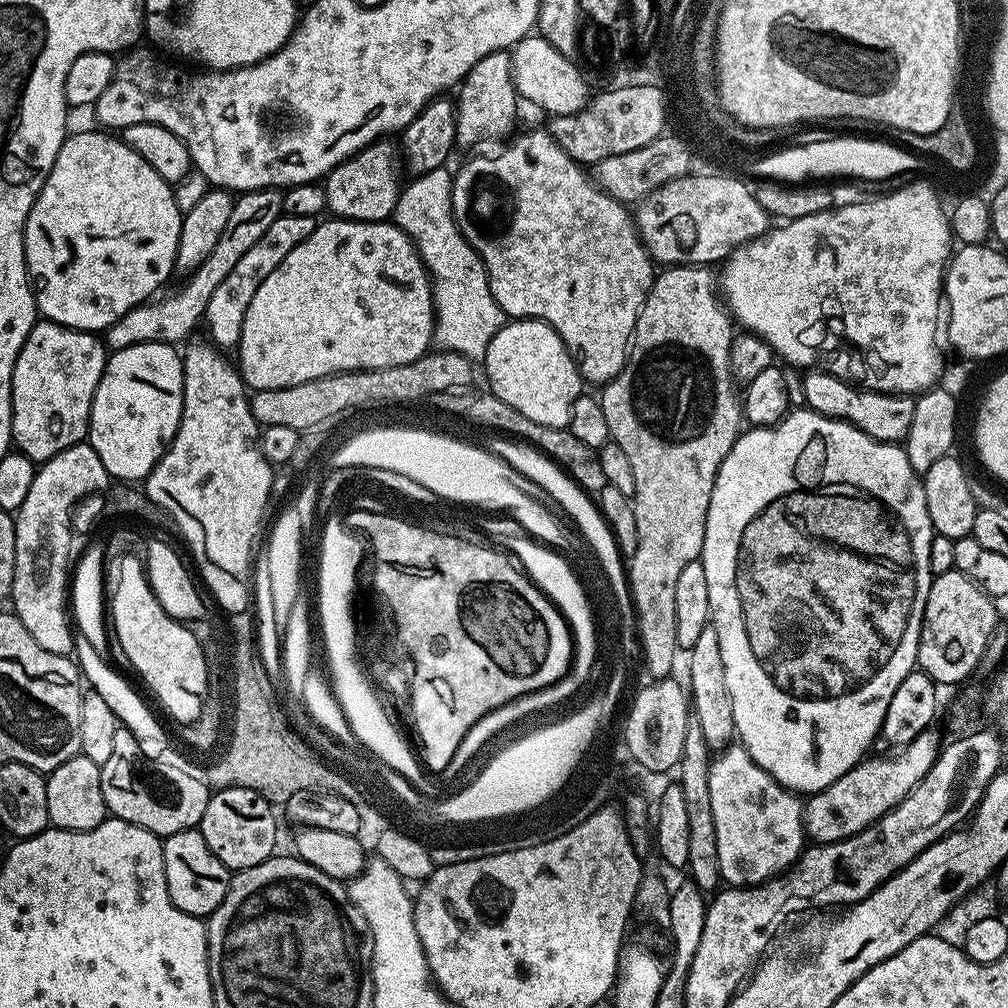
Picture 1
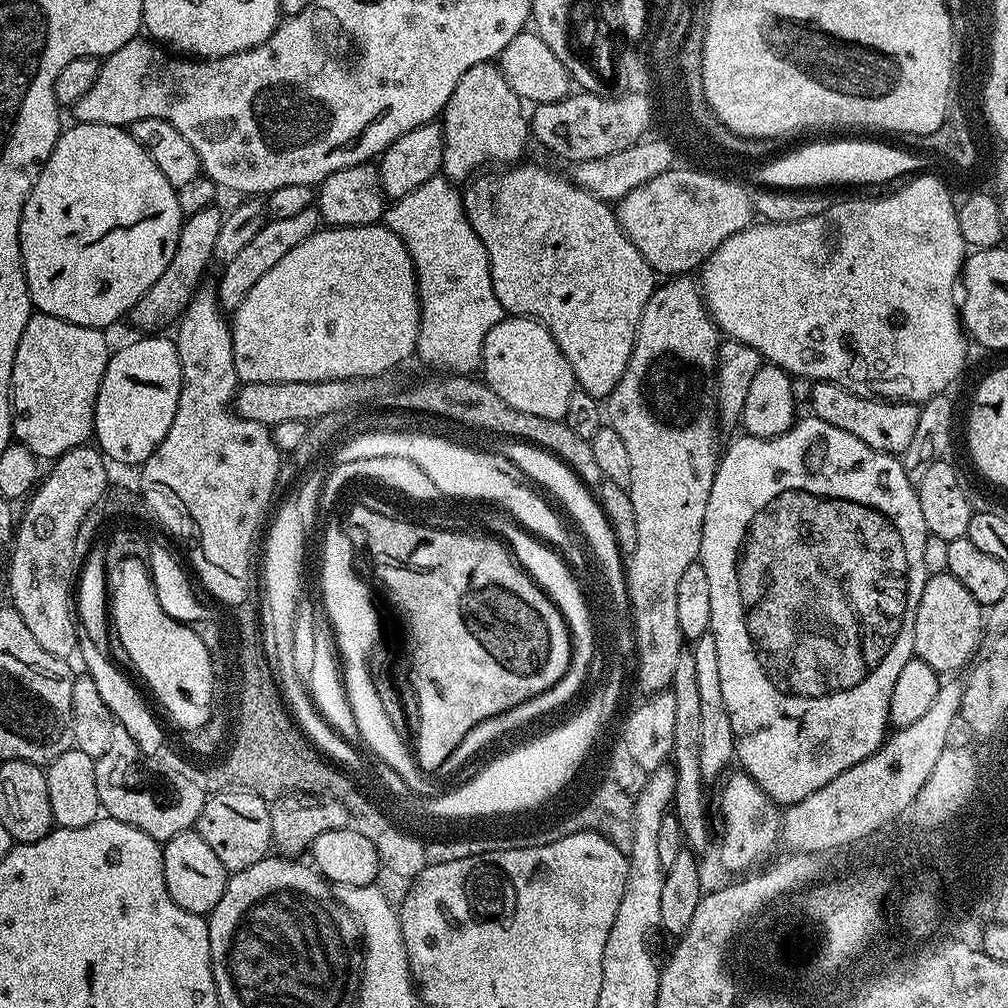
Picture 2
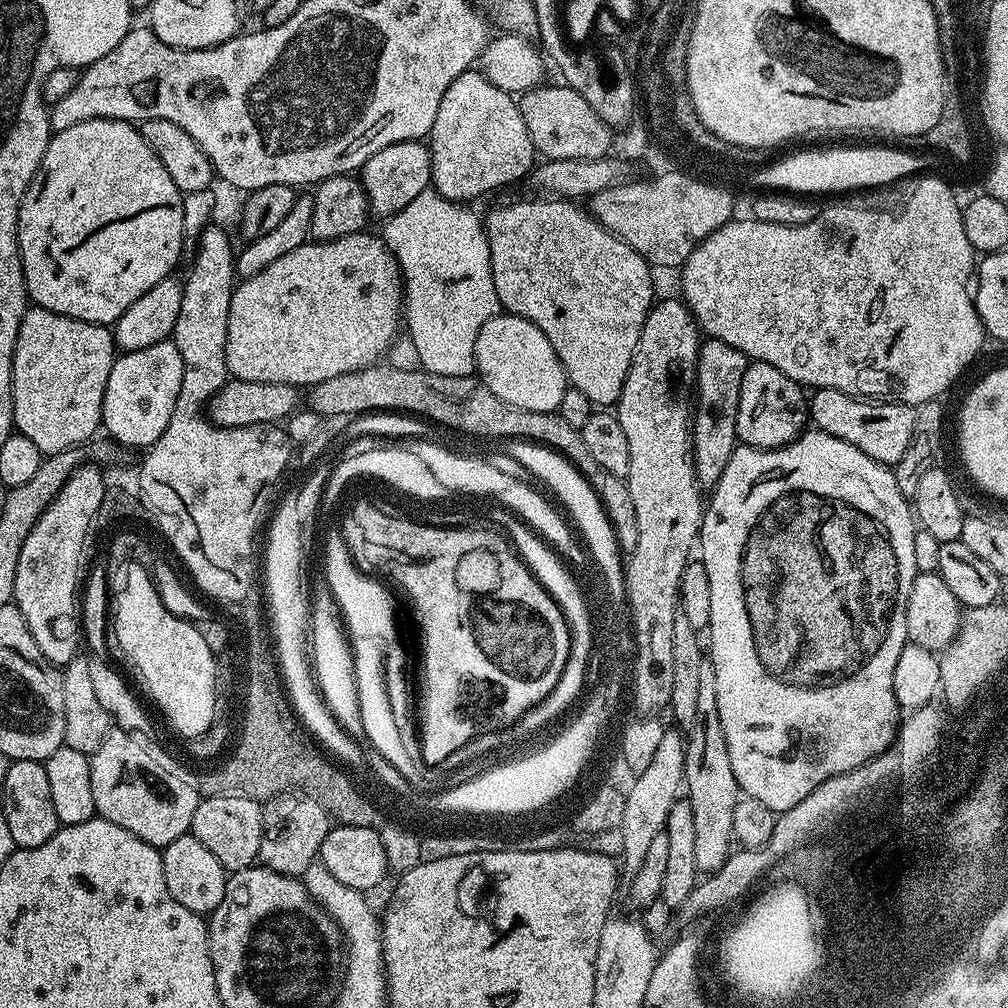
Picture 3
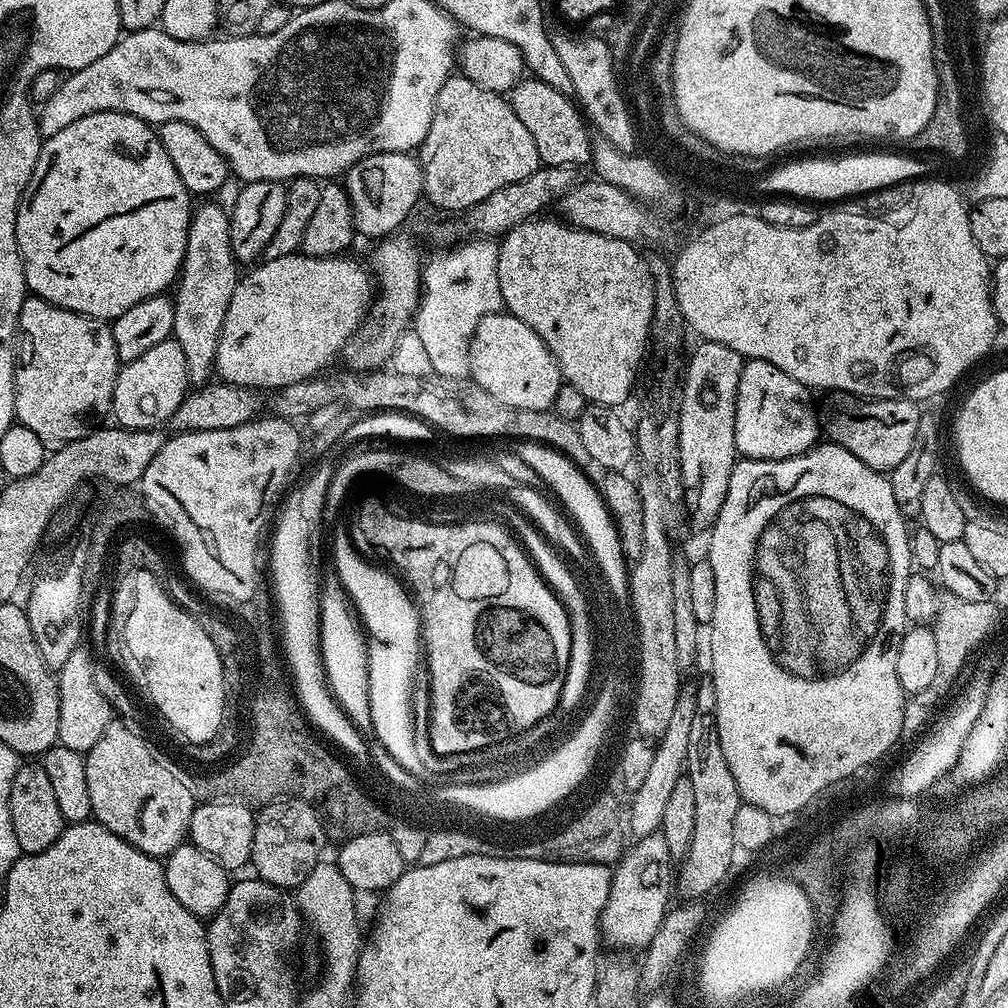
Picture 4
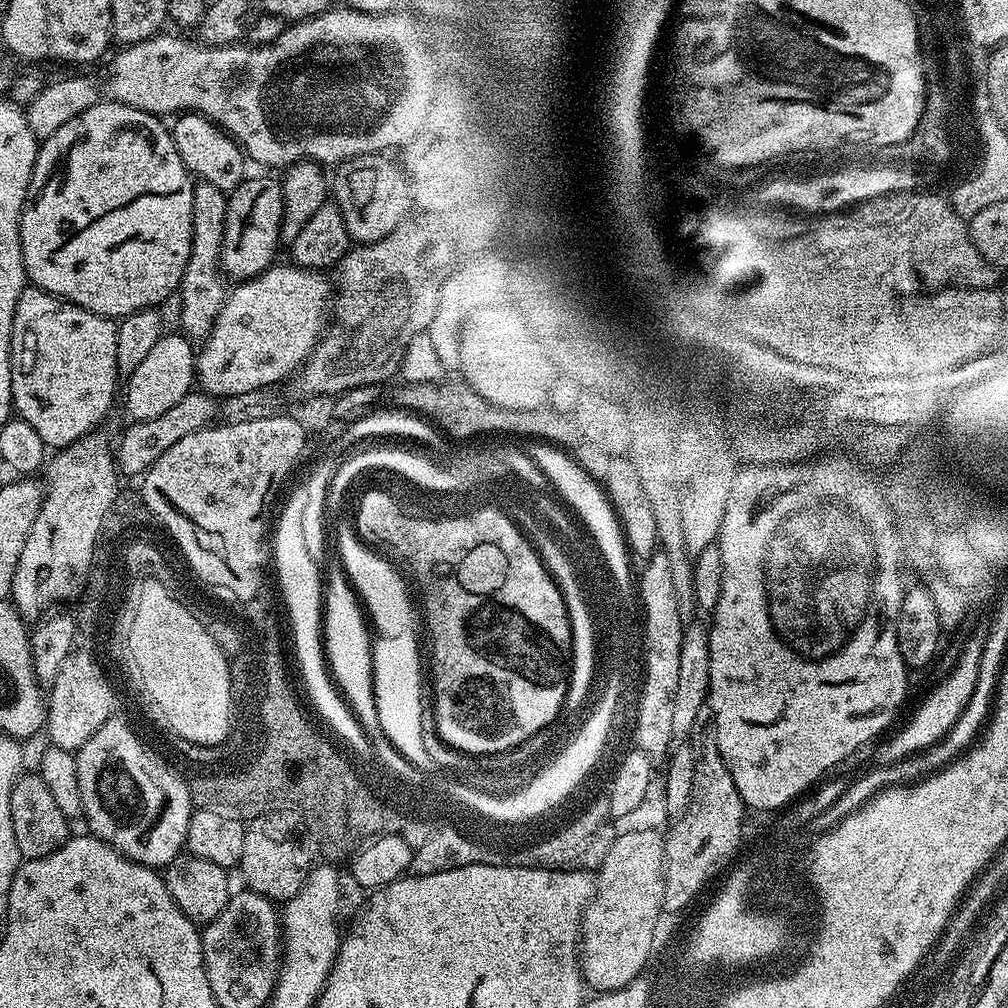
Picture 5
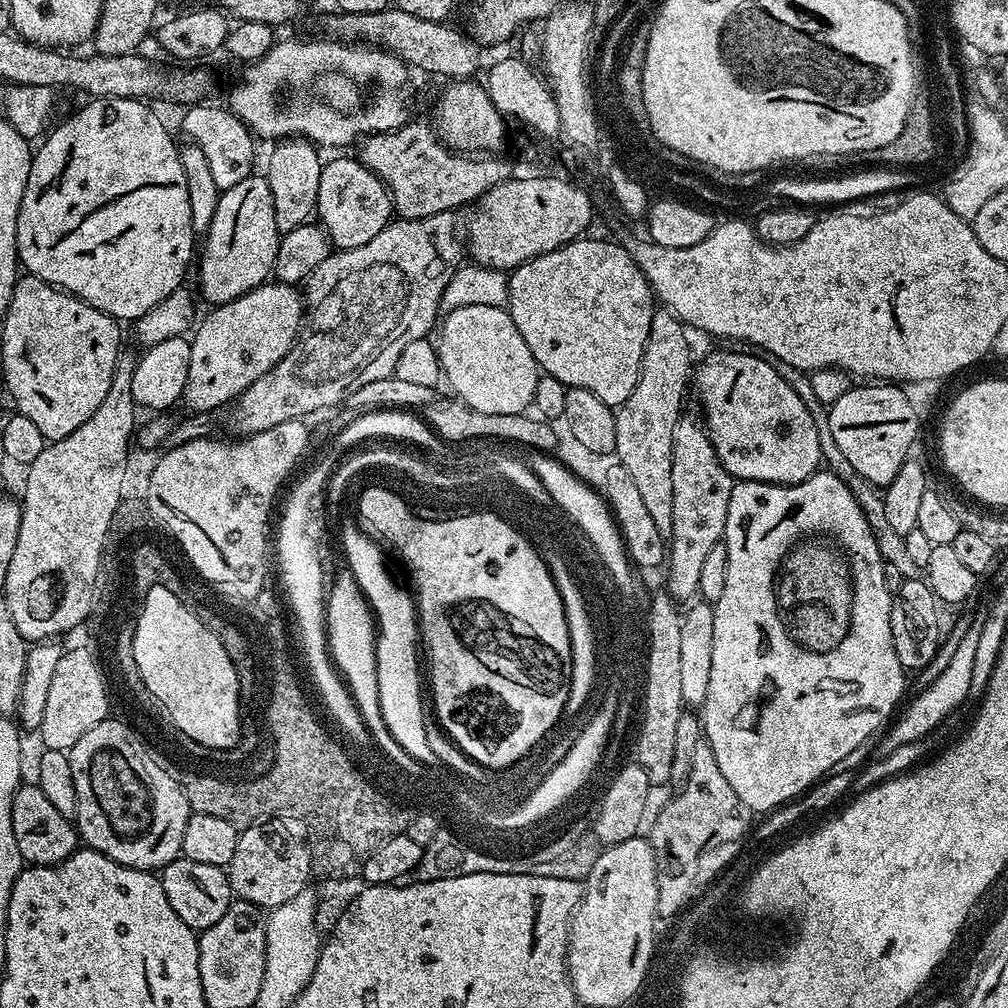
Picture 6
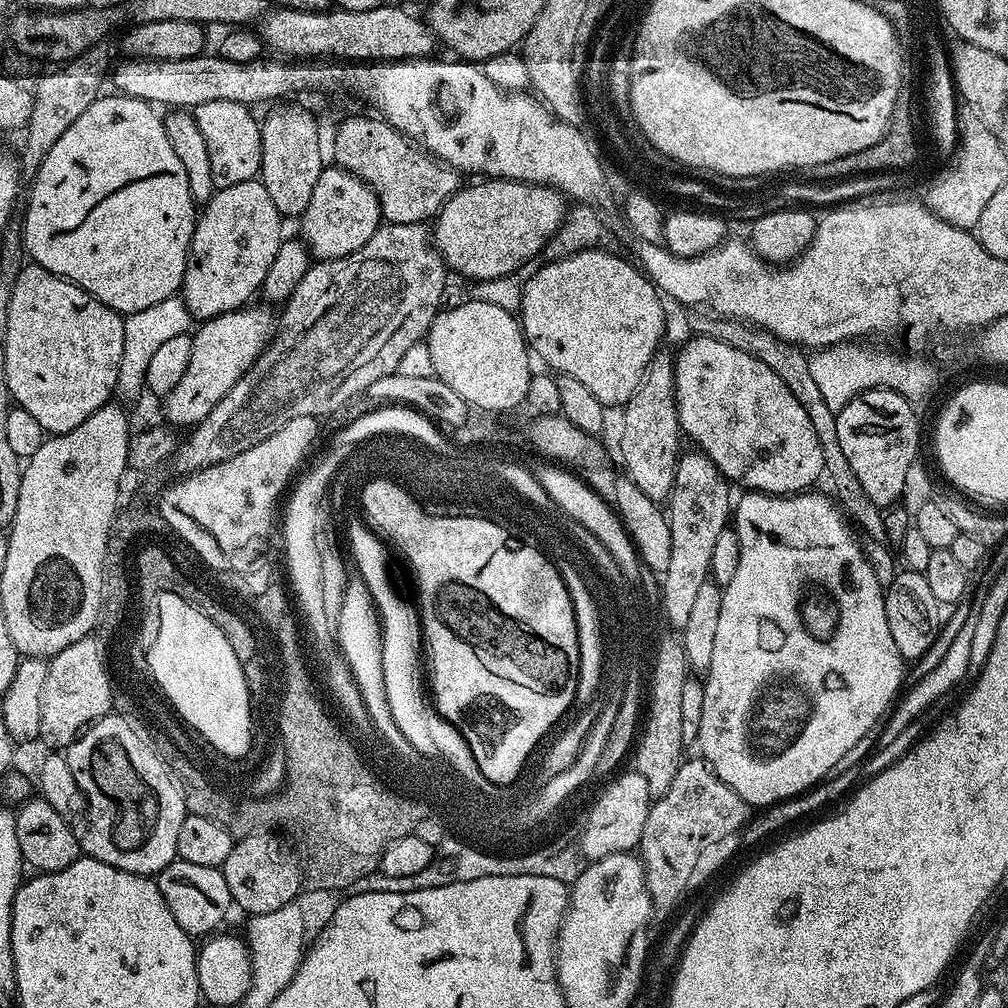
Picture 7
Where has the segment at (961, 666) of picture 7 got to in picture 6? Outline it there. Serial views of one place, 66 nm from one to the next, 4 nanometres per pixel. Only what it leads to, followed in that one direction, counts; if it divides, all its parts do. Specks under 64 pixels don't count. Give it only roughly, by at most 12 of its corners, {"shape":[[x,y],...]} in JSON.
{"shape":[[981,606],[942,672],[893,723],[895,744],[927,735],[968,700]]}

